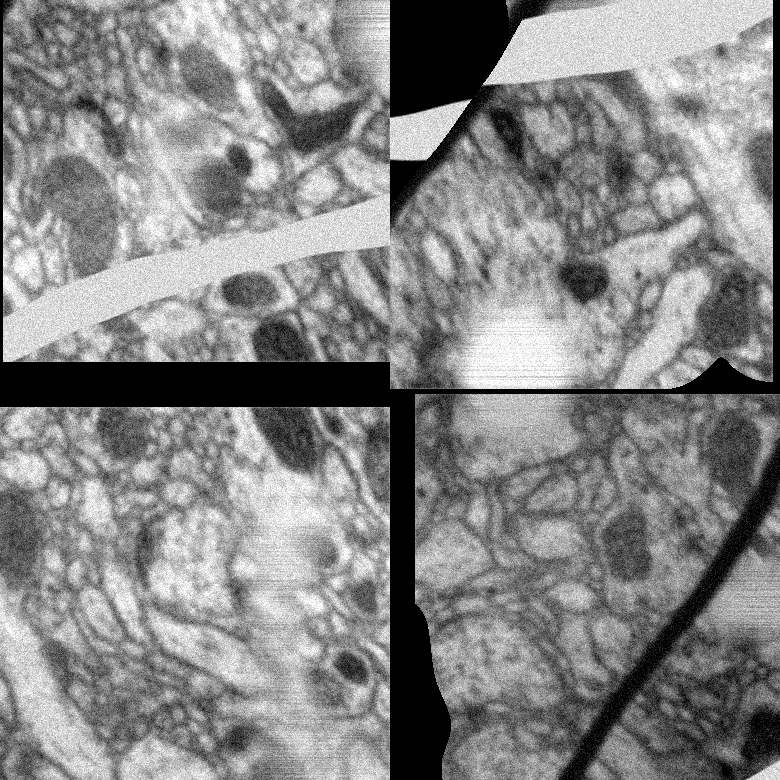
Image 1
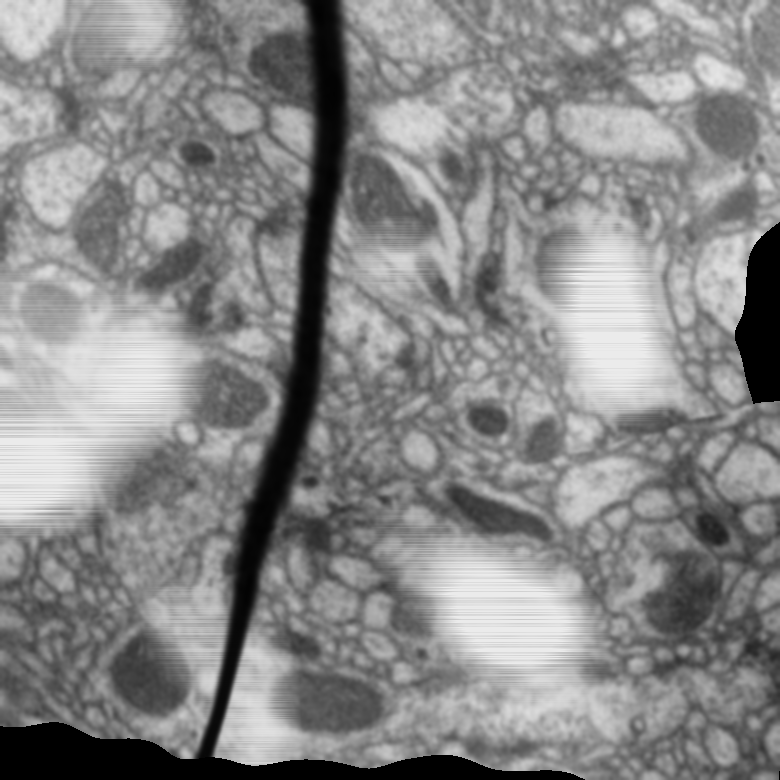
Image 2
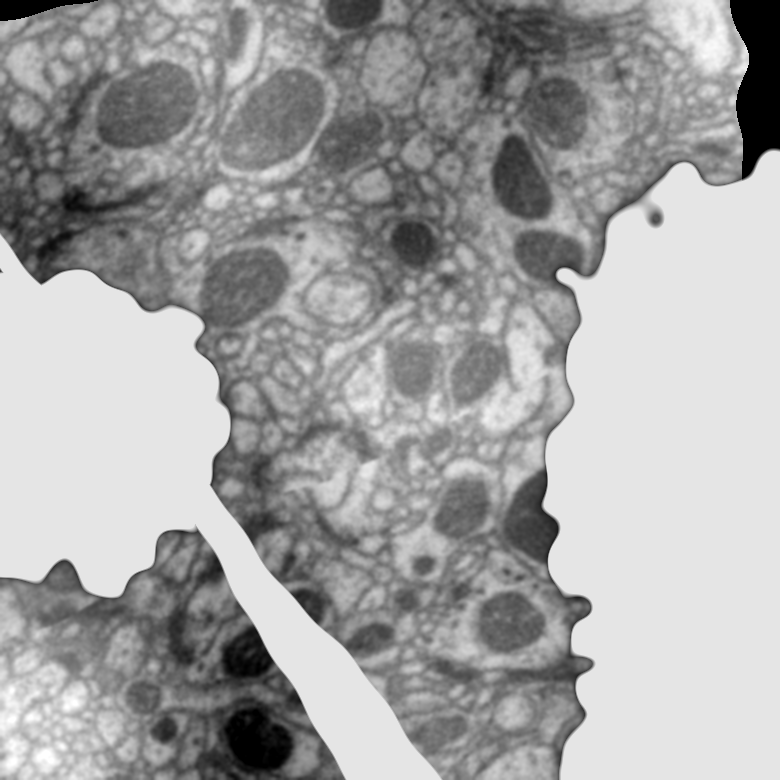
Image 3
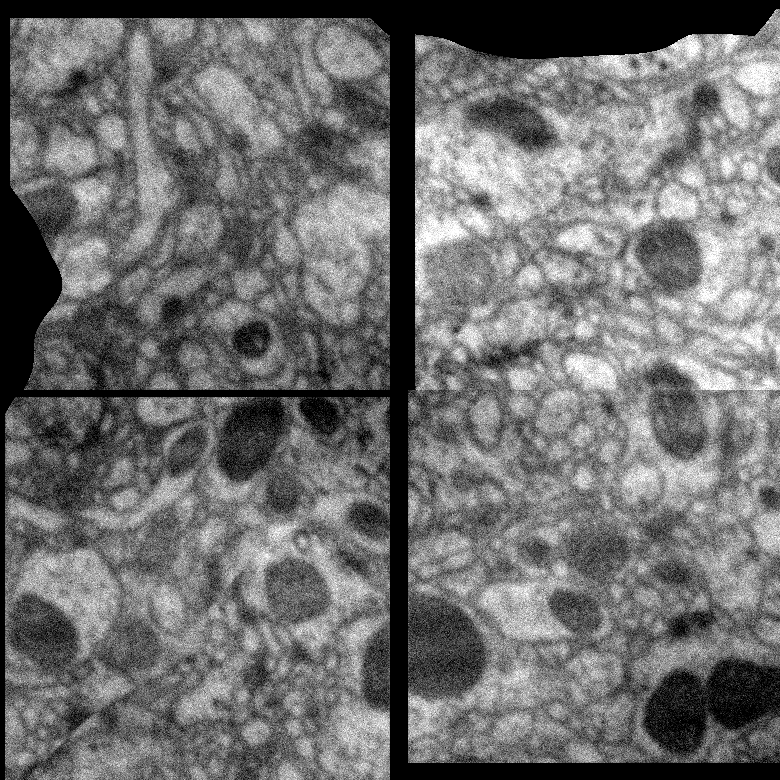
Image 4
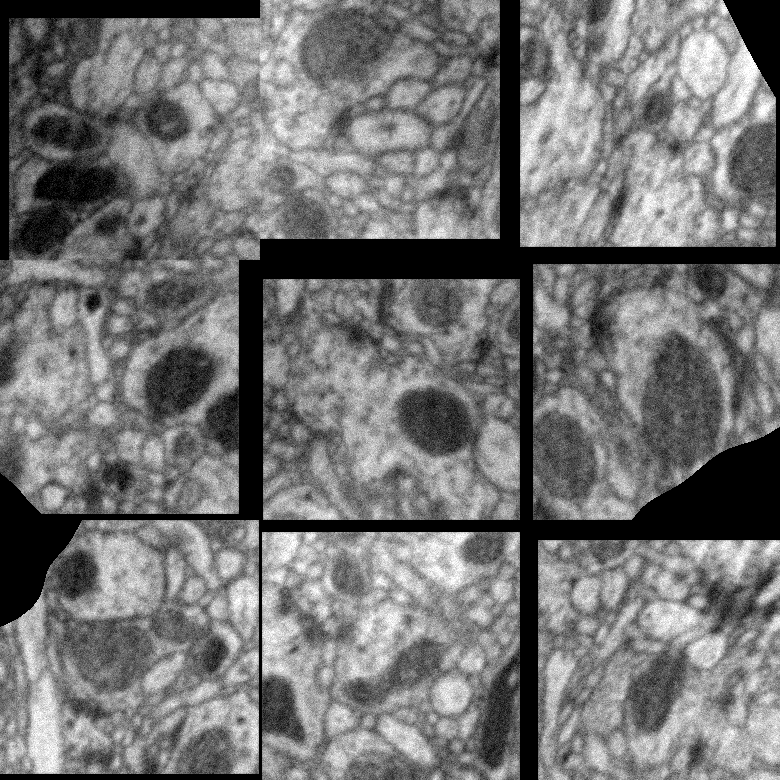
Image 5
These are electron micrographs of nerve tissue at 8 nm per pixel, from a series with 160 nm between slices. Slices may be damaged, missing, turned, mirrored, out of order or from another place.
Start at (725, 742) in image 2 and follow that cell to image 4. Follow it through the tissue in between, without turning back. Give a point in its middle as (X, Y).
(111, 129)

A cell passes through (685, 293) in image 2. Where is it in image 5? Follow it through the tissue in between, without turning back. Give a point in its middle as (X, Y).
(163, 674)

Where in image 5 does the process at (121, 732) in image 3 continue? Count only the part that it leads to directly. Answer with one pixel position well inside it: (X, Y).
(222, 97)

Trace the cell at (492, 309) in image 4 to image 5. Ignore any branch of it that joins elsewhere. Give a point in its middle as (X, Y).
(255, 251)

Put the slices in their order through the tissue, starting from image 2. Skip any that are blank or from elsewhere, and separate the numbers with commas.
2, 3, 4, 5, 1

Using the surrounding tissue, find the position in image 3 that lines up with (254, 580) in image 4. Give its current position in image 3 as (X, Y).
(508, 649)

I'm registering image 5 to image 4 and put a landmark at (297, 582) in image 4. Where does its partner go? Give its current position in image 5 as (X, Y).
(205, 755)

